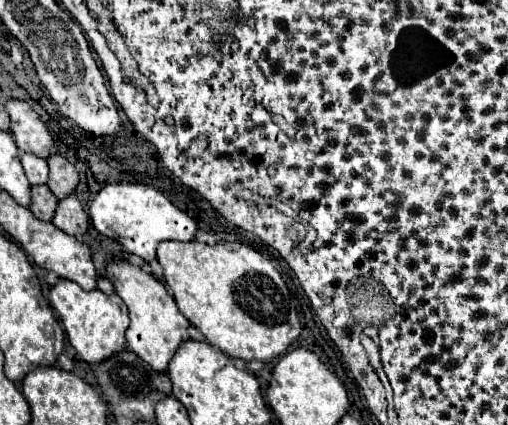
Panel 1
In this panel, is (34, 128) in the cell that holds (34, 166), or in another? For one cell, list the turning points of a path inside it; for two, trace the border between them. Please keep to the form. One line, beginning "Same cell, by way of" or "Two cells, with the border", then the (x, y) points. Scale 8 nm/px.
Two cells, with the border (20, 152), (34, 153), (37, 157), (41, 157), (41, 159), (47, 160)

